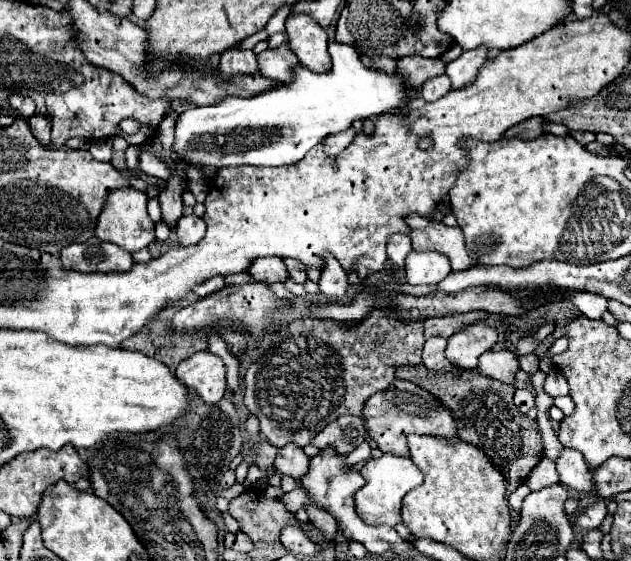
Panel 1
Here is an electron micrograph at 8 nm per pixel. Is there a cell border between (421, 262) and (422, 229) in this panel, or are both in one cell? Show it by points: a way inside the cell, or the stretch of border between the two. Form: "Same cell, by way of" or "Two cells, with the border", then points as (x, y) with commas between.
Two cells, with the border (413, 250), (420, 252), (427, 252), (428, 250), (431, 250), (432, 252), (436, 251), (437, 253), (442, 253), (450, 261), (452, 272)

